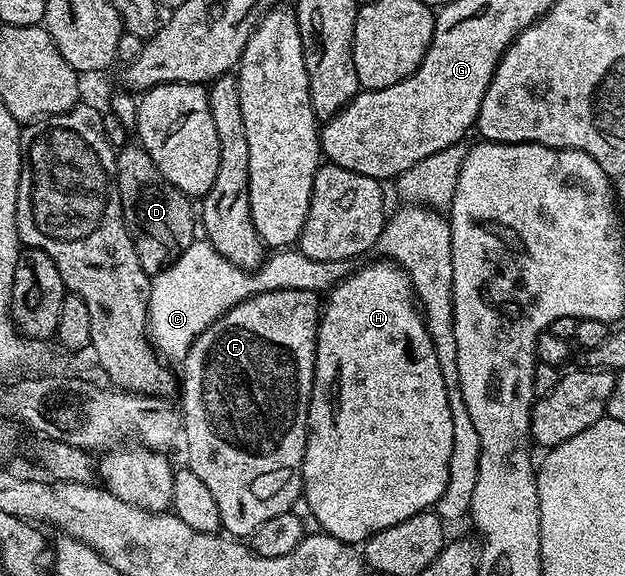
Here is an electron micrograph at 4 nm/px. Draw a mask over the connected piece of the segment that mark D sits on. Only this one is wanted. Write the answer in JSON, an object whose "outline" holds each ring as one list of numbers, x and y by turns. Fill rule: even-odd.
{"outline":[[139,144,124,146,117,153,116,183,138,260,149,276,158,275,197,241,198,219,192,211,193,199,158,172,158,164]]}

